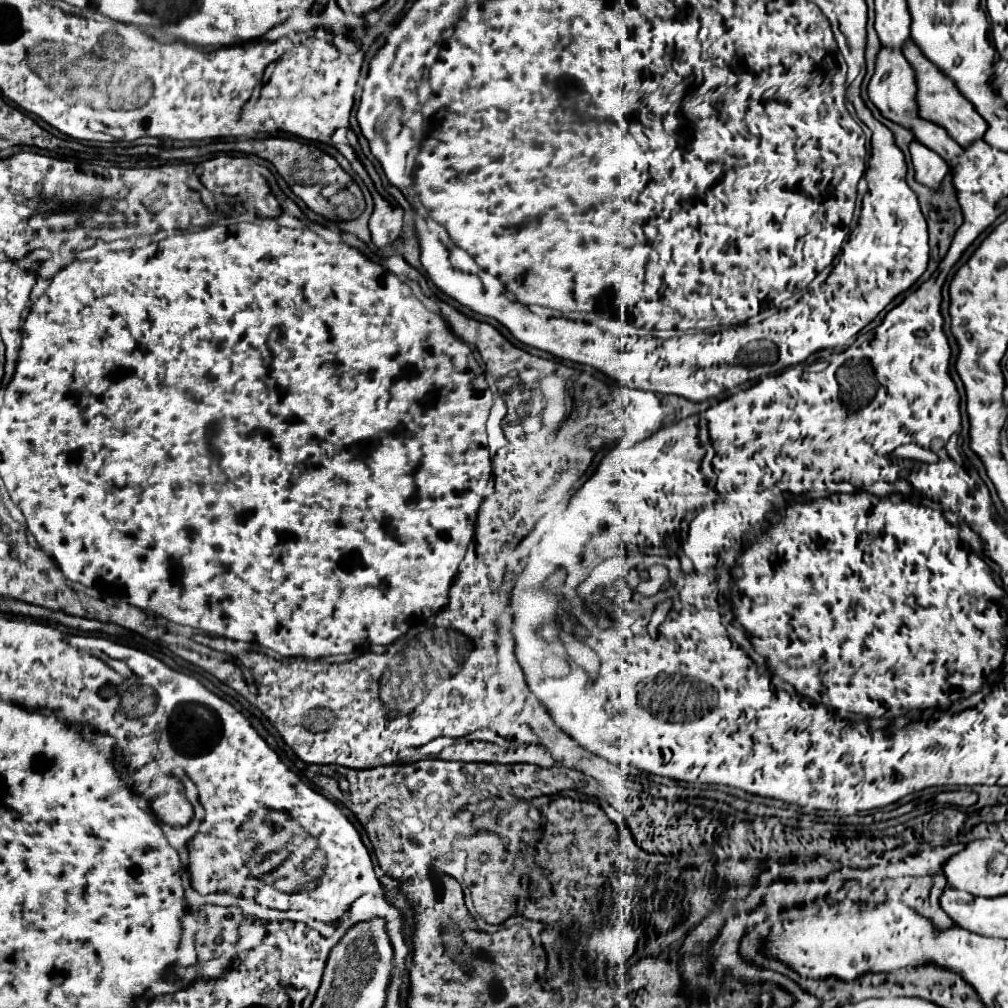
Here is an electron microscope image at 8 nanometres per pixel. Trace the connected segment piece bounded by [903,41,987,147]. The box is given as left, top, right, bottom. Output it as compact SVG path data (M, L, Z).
M909 41L907 47L903 47L903 55L905 59L911 63L911 67L915 69L915 77L917 77L917 103L919 103L919 113L923 119L943 127L959 145L969 147L973 141L979 141L985 137L987 133L987 121L975 111L975 107L961 95L961 91L957 89L957 85L945 77L921 51L919 47Z

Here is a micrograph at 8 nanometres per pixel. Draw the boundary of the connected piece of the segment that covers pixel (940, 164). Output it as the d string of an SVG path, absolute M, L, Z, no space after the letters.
M919 141L911 143L911 159L915 167L915 181L933 191L939 191L945 175L949 173L947 163L935 151L923 147Z

